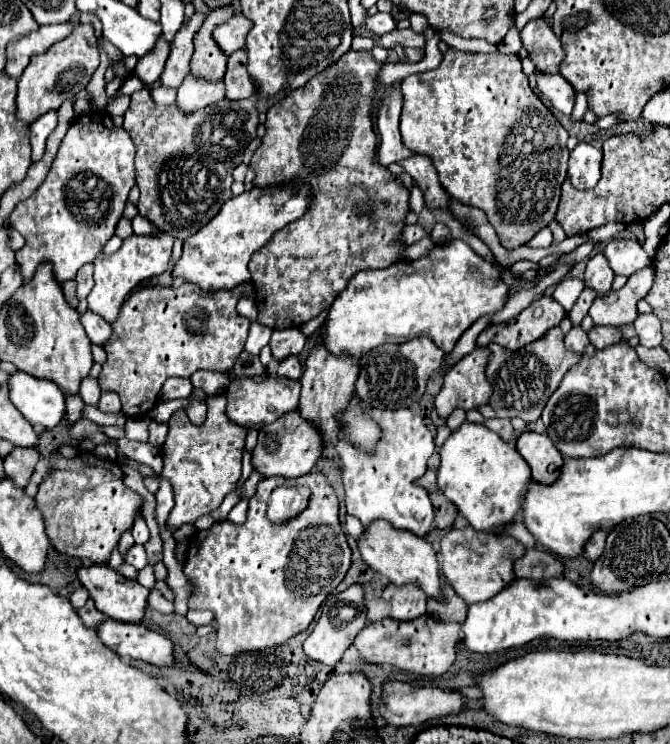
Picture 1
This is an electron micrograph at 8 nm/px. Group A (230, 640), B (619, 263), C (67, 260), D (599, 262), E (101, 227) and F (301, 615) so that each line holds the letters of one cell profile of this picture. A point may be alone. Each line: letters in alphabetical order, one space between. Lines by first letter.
A F
B
C E
D

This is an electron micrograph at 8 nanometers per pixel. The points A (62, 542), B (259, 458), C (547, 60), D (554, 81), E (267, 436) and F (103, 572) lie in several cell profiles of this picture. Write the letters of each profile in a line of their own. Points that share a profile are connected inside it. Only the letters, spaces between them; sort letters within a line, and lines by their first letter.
A
B E
C
D
F

